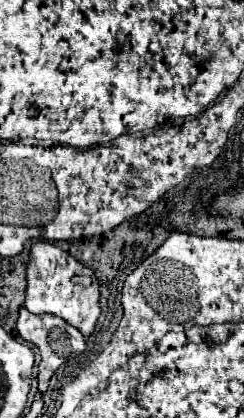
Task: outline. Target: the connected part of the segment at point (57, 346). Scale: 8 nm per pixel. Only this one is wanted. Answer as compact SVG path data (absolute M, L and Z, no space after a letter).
M20 308L16 330L18 330L22 340L34 344L40 350L42 360L40 360L40 366L38 366L38 378L50 380L62 364L66 364L70 358L76 358L84 352L84 336L80 332L76 332L76 328L72 328L62 318L56 318L56 316L50 316L50 314L34 316L26 308Z

